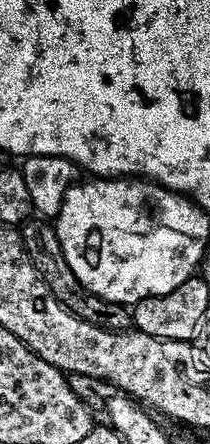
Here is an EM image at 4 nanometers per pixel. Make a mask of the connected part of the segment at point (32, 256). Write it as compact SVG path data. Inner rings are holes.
M30 220L24 223L20 227L19 237L31 264L35 264L39 276L45 281L47 288L51 288L55 300L59 300L59 304L63 304L63 308L67 308L75 316L79 316L99 328L107 328L108 330L130 329L130 307L121 306L118 302L103 300L99 296L95 296L95 292L83 288L83 284L79 284L79 276L75 276L75 272L71 272L71 264L67 264L67 256L63 256L63 244L59 244L56 225L49 220L37 221L41 222Z

